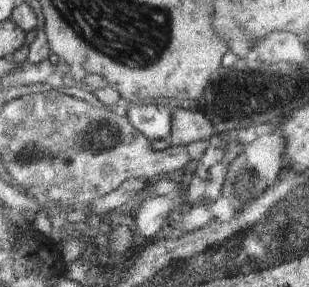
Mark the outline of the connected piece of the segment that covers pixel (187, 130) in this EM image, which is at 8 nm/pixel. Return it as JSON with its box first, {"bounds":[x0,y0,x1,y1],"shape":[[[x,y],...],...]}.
{"bounds":[170,105,219,146],"shape":[[[179,105],[170,106],[170,137],[171,146],[184,146],[195,141],[216,138],[219,136],[213,131],[211,123],[201,113],[191,113],[185,109],[177,109]]]}

